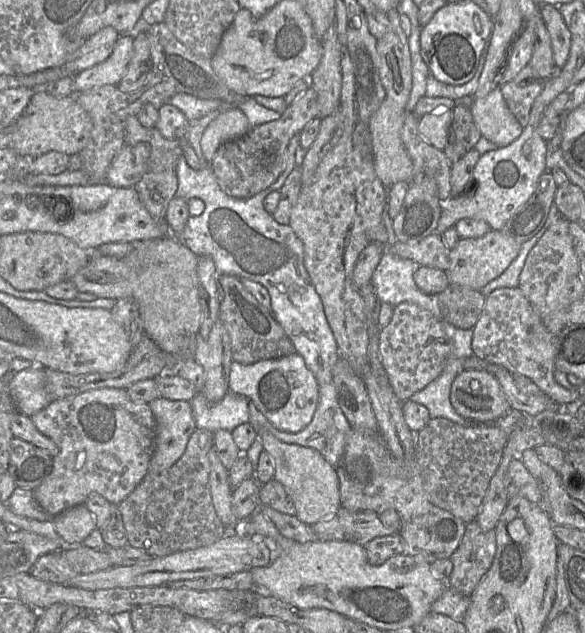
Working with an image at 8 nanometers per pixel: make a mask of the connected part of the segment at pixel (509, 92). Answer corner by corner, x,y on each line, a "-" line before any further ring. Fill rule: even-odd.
511,80
501,87
501,92
508,108
523,128
528,124
531,107
535,98
542,92
543,86
543,82
518,86

